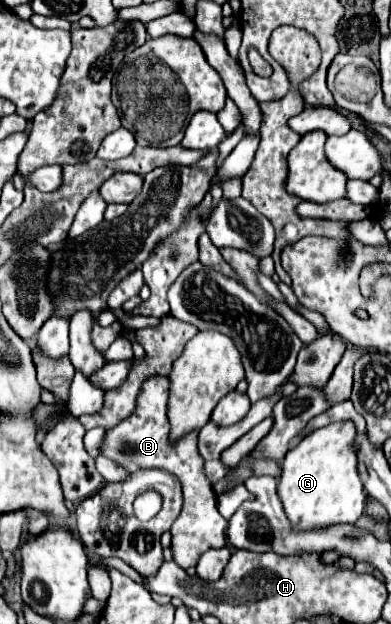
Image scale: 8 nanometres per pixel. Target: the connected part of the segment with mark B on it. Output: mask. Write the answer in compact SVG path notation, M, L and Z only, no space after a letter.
M153 375L143 381L141 391L137 395L135 411L105 431L103 443L99 447L99 455L127 467L127 471L135 473L139 469L163 469L173 473L183 487L183 509L177 521L171 527L171 551L173 561L183 567L195 567L199 555L211 547L223 547L227 521L217 511L217 495L213 491L211 481L203 471L203 457L197 451L197 433L191 431L181 439L169 437L169 419L167 419L167 399L169 399L169 379Z

